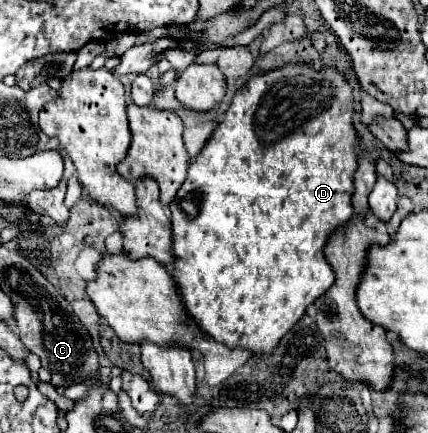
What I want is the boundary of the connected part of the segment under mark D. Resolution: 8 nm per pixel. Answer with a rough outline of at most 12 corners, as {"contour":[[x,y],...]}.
{"contour":[[253,75],[171,201],[185,311],[269,357],[353,217],[351,85]]}

